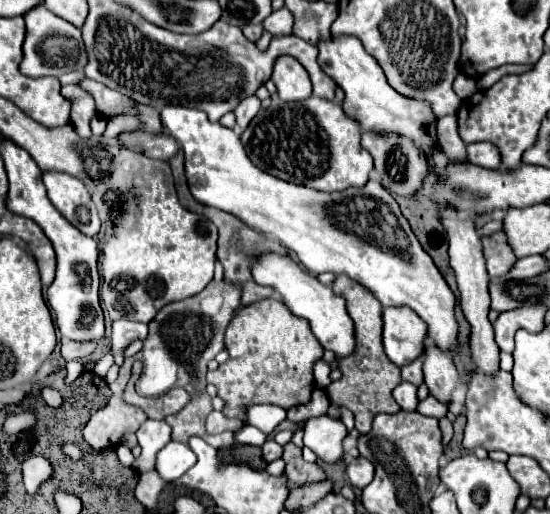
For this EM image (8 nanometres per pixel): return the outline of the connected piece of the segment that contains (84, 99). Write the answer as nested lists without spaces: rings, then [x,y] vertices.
[[[64,85],[60,91],[66,99],[70,99],[70,123],[78,131],[80,137],[90,137],[90,119],[96,115],[94,97],[84,91],[80,85]]]

